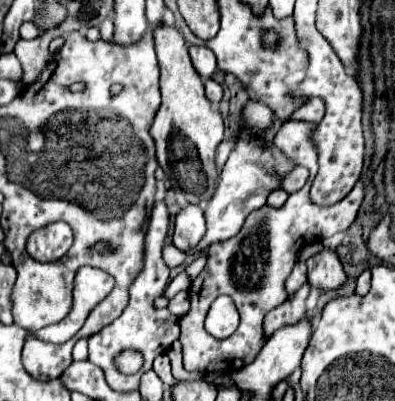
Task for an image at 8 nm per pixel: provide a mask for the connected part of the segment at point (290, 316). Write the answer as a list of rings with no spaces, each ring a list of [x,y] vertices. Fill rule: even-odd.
[[[309,284],[301,286],[295,294],[291,294],[291,296],[287,298],[287,302],[283,302],[281,306],[277,306],[275,310],[271,310],[271,312],[265,316],[265,322],[263,322],[265,340],[267,340],[275,330],[279,330],[281,326],[297,324],[299,320],[303,320],[307,296],[309,296]]]

